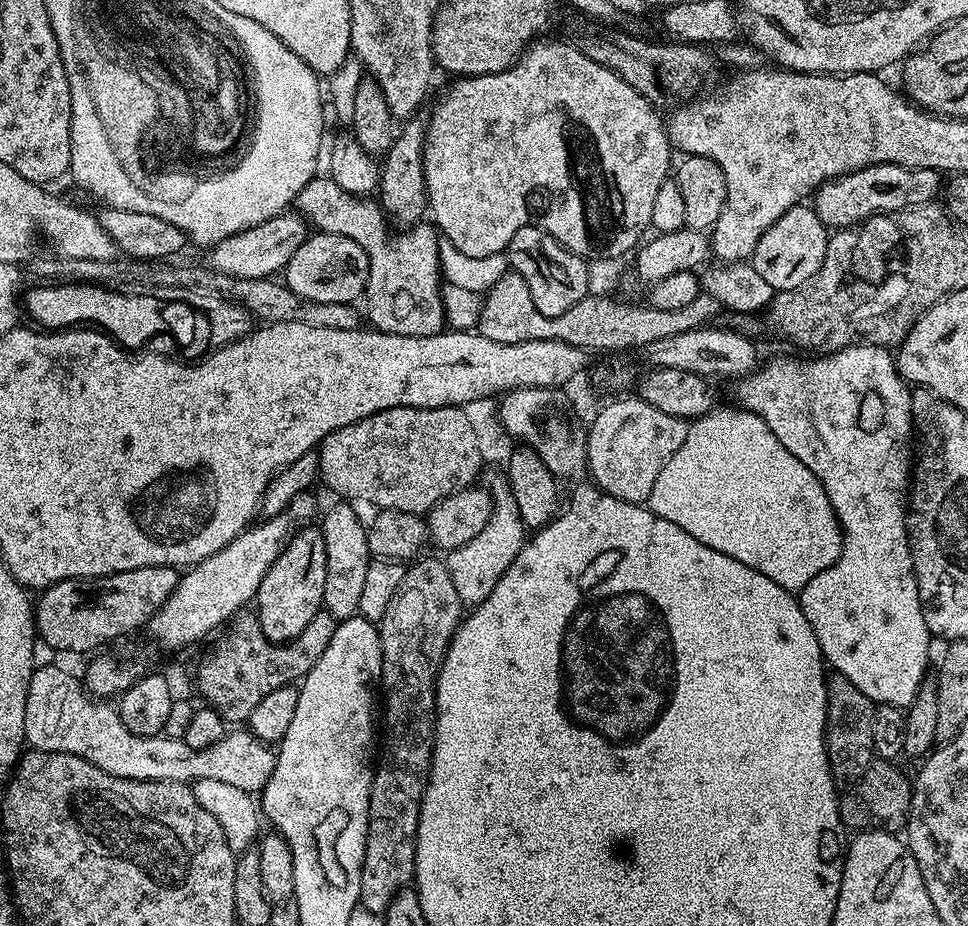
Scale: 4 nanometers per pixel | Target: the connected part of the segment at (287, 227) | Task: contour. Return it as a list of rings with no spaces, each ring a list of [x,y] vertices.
[[[299,214],[288,215],[275,216],[258,226],[246,229],[245,232],[239,232],[236,236],[227,236],[224,240],[211,245],[209,252],[212,253],[206,260],[207,267],[238,279],[272,278],[283,273],[290,258],[294,258],[294,250],[298,250],[298,246],[302,246],[306,238],[304,217]]]

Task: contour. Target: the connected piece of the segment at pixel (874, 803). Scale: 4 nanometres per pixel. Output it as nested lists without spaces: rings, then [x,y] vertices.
[[[832,674],[827,677],[828,689],[826,690],[826,726],[824,727],[824,741],[826,742],[826,750],[828,751],[828,765],[832,771],[832,781],[836,787],[836,799],[840,802],[840,821],[843,822],[845,829],[848,830],[868,830],[875,825],[877,829],[893,834],[899,833],[901,829],[907,825],[908,811],[912,805],[912,780],[904,777],[895,767],[897,766],[891,760],[884,760],[874,750],[874,710],[876,704],[870,698],[866,698],[866,694],[862,694],[862,690],[858,690],[858,686],[854,686],[854,682],[850,682],[844,676]]]

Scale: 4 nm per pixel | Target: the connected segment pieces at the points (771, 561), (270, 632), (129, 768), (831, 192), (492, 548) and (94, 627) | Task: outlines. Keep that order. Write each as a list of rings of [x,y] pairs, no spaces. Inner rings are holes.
[[[739,406],[731,407],[713,407],[712,411],[707,412],[705,416],[697,416],[689,423],[688,433],[682,441],[682,446],[678,446],[678,450],[674,450],[674,458],[670,458],[670,462],[666,462],[666,466],[662,466],[662,476],[654,481],[656,488],[650,490],[646,506],[651,512],[656,512],[658,518],[666,518],[666,522],[674,522],[674,526],[686,530],[686,534],[690,534],[690,538],[698,538],[698,542],[702,542],[702,546],[710,546],[710,550],[718,550],[718,554],[726,554],[726,558],[735,558],[738,562],[742,562],[742,566],[750,566],[750,570],[758,570],[758,574],[766,574],[766,578],[770,578],[770,582],[778,582],[778,586],[782,586],[787,592],[799,593],[800,589],[806,586],[806,582],[810,582],[810,578],[814,578],[814,574],[822,574],[822,570],[826,570],[840,557],[844,541],[840,523],[830,506],[830,498],[826,494],[822,482],[818,482],[818,478],[814,478],[814,474],[810,474],[810,470],[806,470],[806,466],[802,466],[802,462],[798,462],[798,458],[794,458],[794,454],[790,454],[790,450],[786,450],[786,446],[782,446],[782,442],[778,442],[778,438],[774,438],[770,426],[766,426],[766,422],[762,422],[762,418],[758,418],[753,412],[746,412]],[[670,476],[684,477],[681,478],[680,484],[667,484],[665,478],[670,478]]]
[[[304,526],[292,533],[274,566],[266,570],[262,586],[258,586],[254,601],[254,615],[264,637],[272,644],[287,644],[298,638],[302,630],[324,607],[326,590],[326,546],[319,527]]]
[[[37,667],[30,678],[30,686],[26,694],[26,722],[24,723],[24,739],[38,752],[65,752],[82,757],[86,762],[106,770],[106,774],[114,774],[118,778],[131,780],[173,780],[189,786],[197,780],[213,780],[226,782],[230,786],[238,786],[238,790],[246,790],[253,794],[259,793],[270,782],[270,774],[274,774],[276,752],[273,745],[265,744],[253,732],[229,731],[214,746],[195,748],[184,739],[175,740],[166,735],[139,736],[130,734],[126,726],[122,726],[122,718],[115,707],[103,699],[93,699],[86,691],[83,683],[76,680],[68,672],[60,668]]]
[[[875,164],[821,184],[814,193],[814,209],[825,228],[839,230],[851,228],[880,212],[897,212],[903,208],[933,203],[941,192],[942,176],[934,170],[907,168],[897,164]]]
[[[501,482],[496,488],[496,496],[491,497],[492,517],[486,526],[482,526],[476,538],[470,538],[466,546],[447,553],[446,563],[450,570],[450,579],[454,581],[454,590],[458,590],[461,605],[475,606],[490,598],[490,590],[498,586],[498,578],[510,570],[510,562],[518,558],[518,554],[526,543],[526,527],[520,520],[518,506],[512,497],[507,483]]]
[[[167,564],[166,566],[154,566],[153,568],[139,568],[138,570],[126,570],[125,572],[119,572],[118,574],[110,574],[109,576],[99,576],[97,580],[63,580],[62,582],[58,582],[57,584],[51,584],[49,588],[43,589],[43,591],[41,591],[39,595],[37,595],[40,597],[38,598],[35,597],[34,600],[34,615],[36,617],[36,635],[42,641],[43,647],[45,644],[46,647],[53,648],[53,650],[56,652],[88,652],[87,654],[95,653],[97,650],[103,649],[105,646],[111,645],[113,642],[116,642],[116,641],[111,642],[111,640],[116,640],[119,638],[119,636],[128,636],[131,634],[131,632],[138,631],[139,628],[141,631],[141,629],[143,629],[145,625],[147,625],[148,621],[152,619],[152,615],[155,612],[157,612],[157,610],[161,608],[161,606],[166,602],[166,598],[170,598],[170,594],[174,594],[174,590],[178,586],[180,578],[181,573],[177,571],[177,569],[173,567],[173,565]]]

